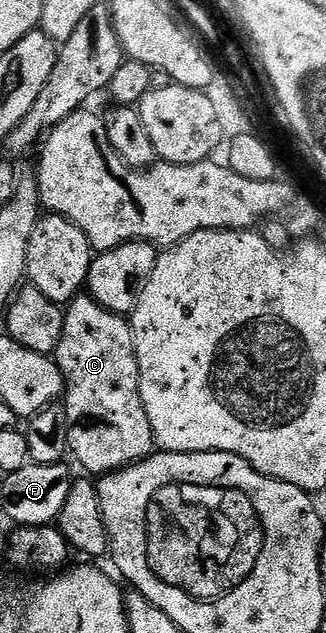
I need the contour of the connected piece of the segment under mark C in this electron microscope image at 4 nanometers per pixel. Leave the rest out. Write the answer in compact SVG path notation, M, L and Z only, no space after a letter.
M80 293L74 299L70 300L64 311L64 329L60 337L60 345L56 352L56 362L62 370L62 381L64 384L64 406L66 409L66 420L68 421L68 445L69 454L74 455L74 459L83 467L85 474L90 477L101 477L108 475L112 471L119 471L122 467L131 467L133 463L139 463L141 459L147 459L148 456L155 454L156 444L152 425L148 421L148 413L144 413L144 401L140 397L140 381L138 380L138 358L134 348L134 331L130 328L129 318L112 313L104 309L95 299L91 299L89 294Z

